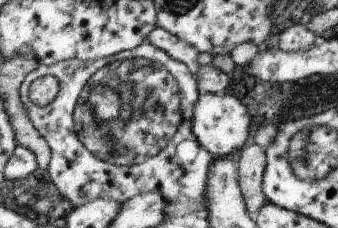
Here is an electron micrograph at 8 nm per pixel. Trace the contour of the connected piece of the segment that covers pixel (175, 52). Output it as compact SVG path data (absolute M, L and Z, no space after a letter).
M159 26L152 31L152 35L148 39L159 49L166 51L173 59L186 63L195 75L199 71L201 65L197 59L199 59L200 51L185 40Z

